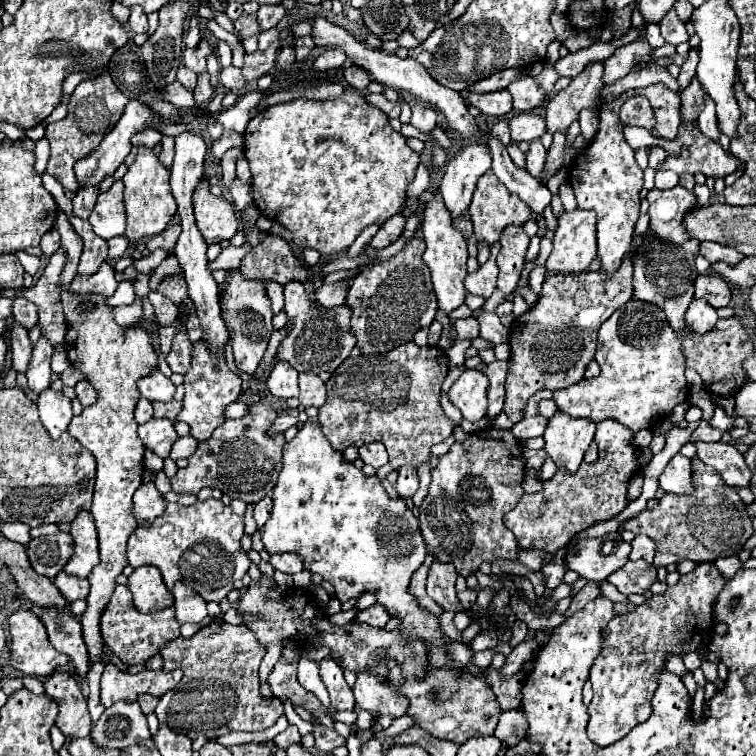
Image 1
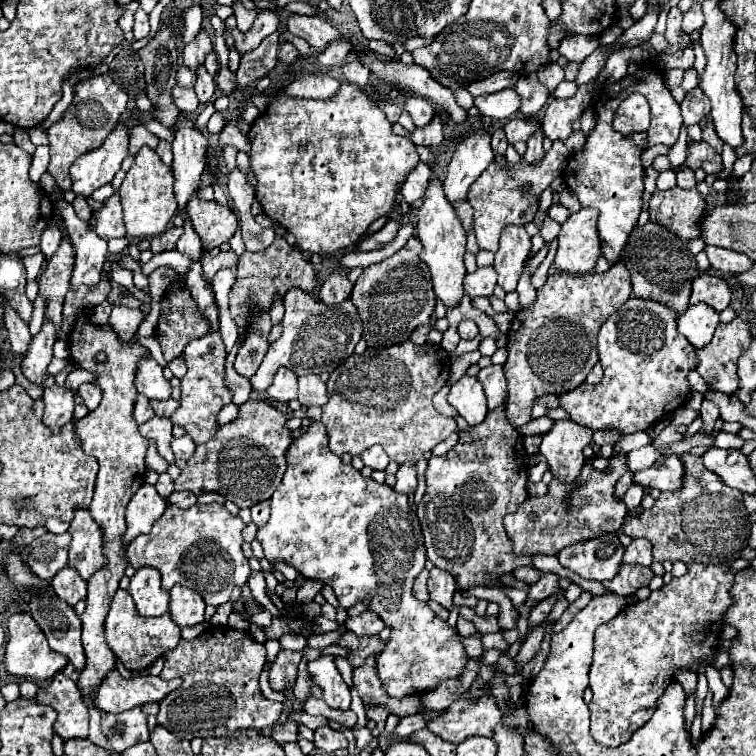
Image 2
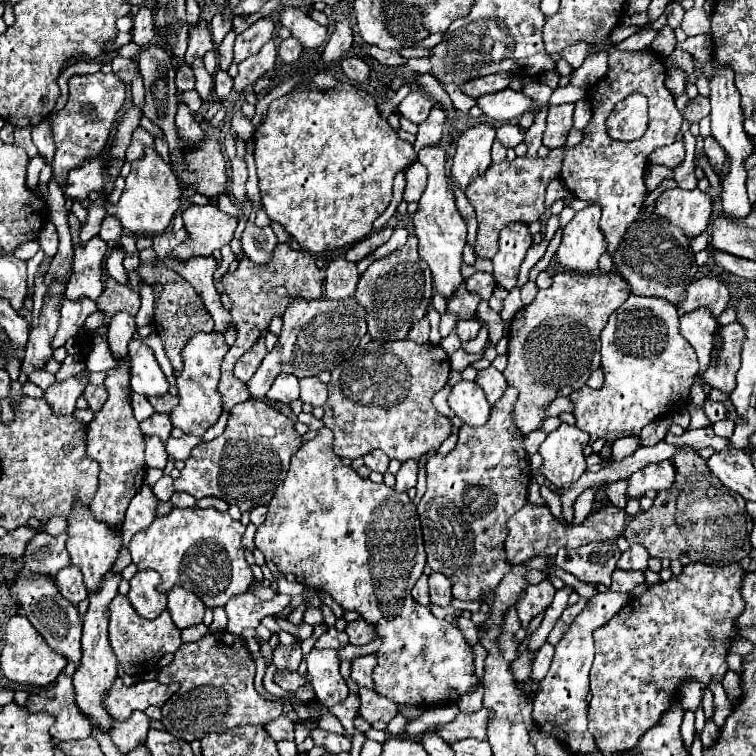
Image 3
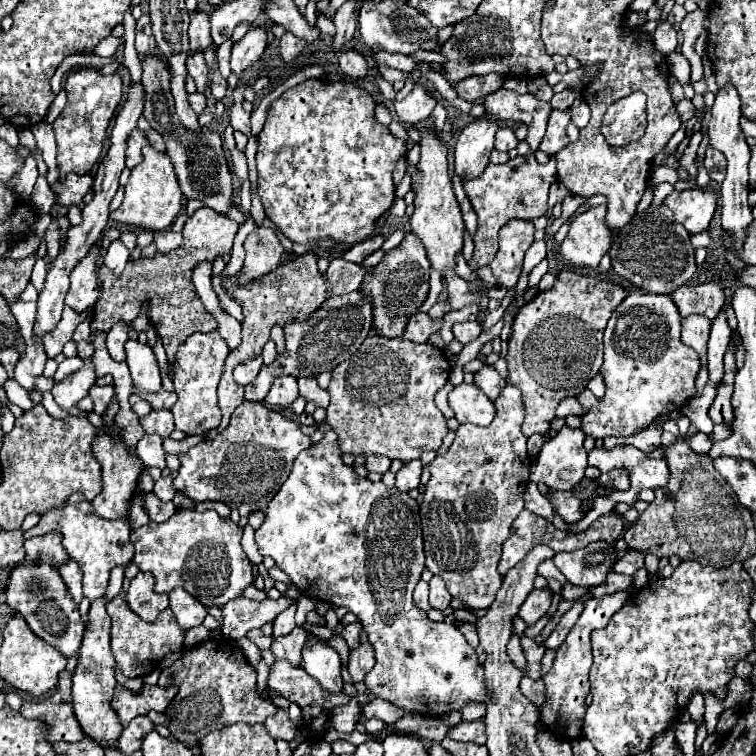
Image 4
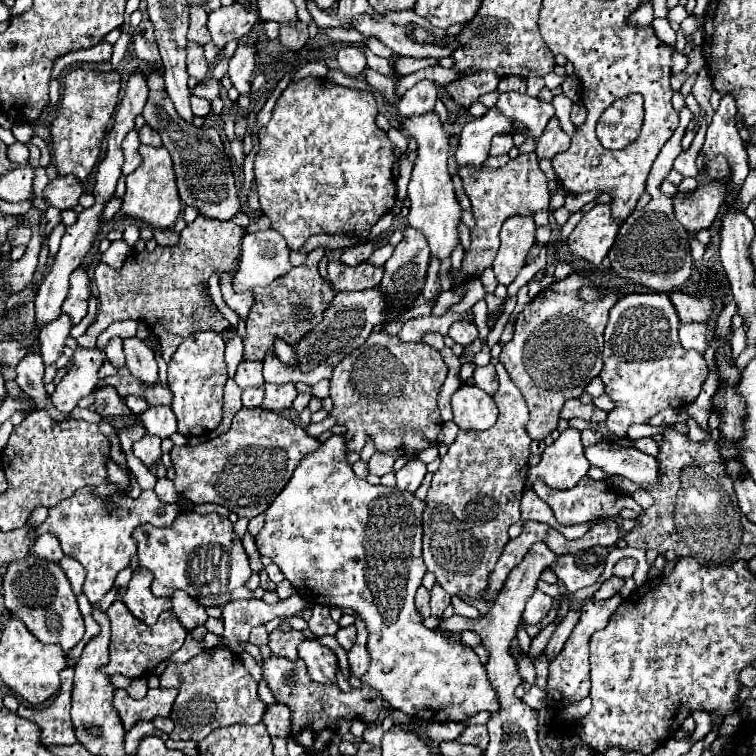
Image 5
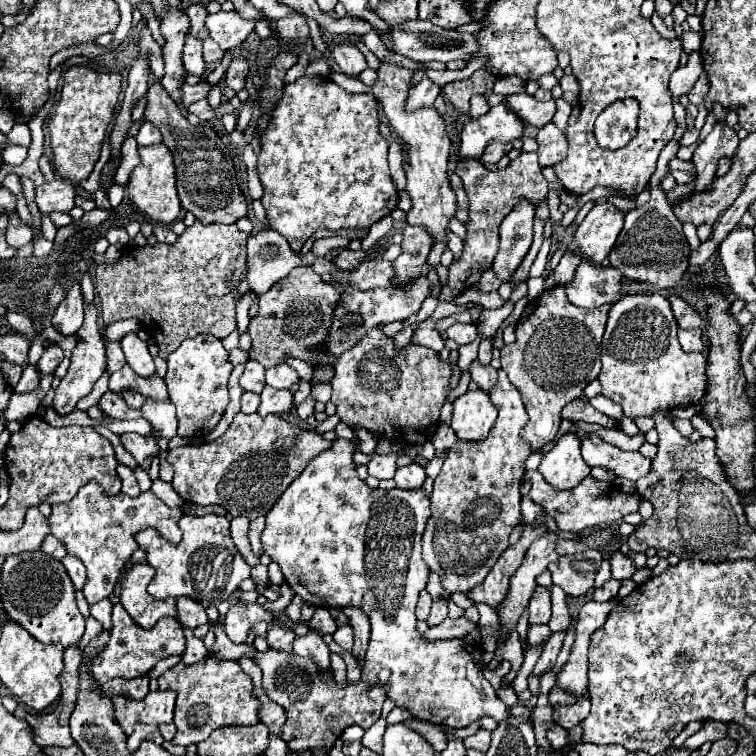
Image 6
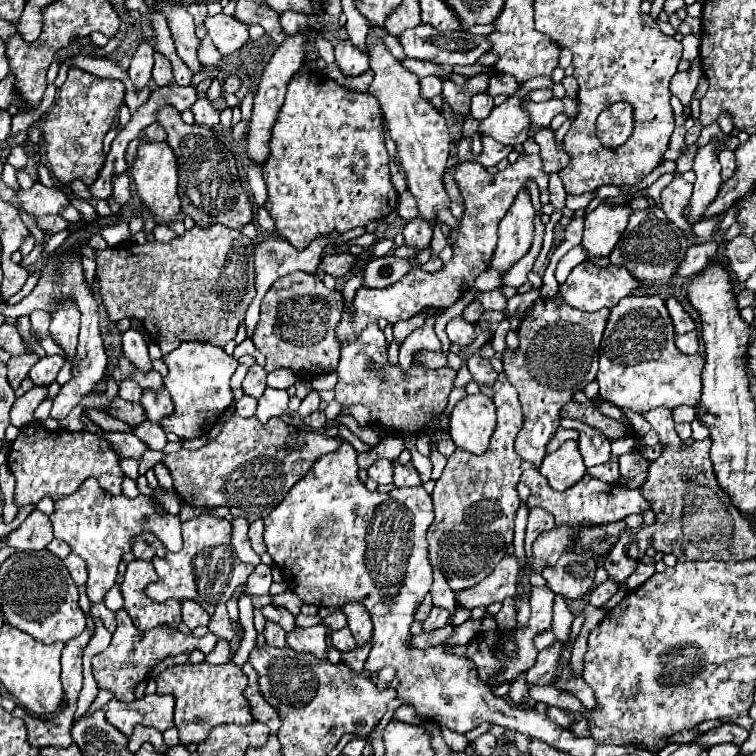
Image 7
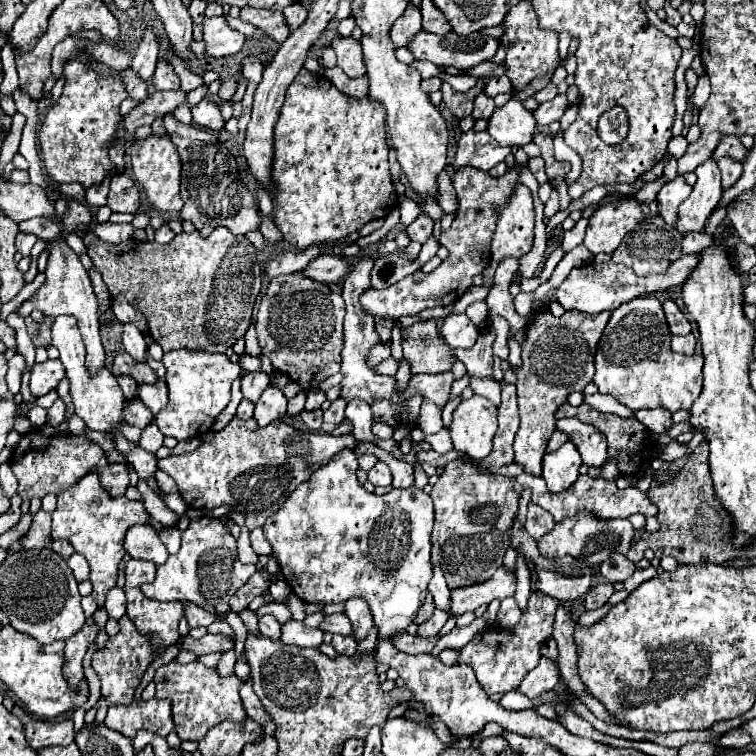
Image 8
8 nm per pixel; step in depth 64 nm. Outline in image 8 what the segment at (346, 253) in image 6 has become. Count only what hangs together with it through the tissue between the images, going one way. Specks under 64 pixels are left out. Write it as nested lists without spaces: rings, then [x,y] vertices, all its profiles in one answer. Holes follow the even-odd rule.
[[[322,254],[314,262],[310,262],[302,274],[312,280],[330,284],[330,282],[338,282],[348,272],[348,268],[350,268],[350,264],[344,256]]]

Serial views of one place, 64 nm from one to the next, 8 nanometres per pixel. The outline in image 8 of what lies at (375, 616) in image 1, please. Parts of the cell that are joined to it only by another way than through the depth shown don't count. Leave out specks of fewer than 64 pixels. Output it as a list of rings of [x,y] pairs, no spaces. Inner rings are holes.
[[[334,634],[334,638],[332,638],[332,646],[336,648],[336,652],[338,654],[342,654],[342,656],[354,656],[354,652],[356,652],[356,640],[352,638],[352,636],[342,636],[342,634]]]

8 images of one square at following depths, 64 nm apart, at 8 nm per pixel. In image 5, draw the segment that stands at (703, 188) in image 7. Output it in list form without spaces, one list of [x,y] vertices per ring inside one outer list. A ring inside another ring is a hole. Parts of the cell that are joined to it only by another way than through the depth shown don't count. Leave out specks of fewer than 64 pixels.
[[[724,94],[720,100],[720,106],[714,112],[712,124],[708,126],[706,142],[704,142],[704,154],[706,158],[712,158],[716,154],[722,154],[732,170],[740,172],[740,182],[748,176],[748,156],[746,156],[746,144],[740,138],[740,130],[736,126],[736,106],[734,96]]]

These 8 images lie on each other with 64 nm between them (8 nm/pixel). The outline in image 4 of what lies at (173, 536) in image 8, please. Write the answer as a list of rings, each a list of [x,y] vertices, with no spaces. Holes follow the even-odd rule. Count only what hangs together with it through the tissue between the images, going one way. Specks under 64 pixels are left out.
[[[148,492],[145,500],[146,510],[148,510],[152,522],[164,522],[176,512],[176,506],[172,502],[162,502],[153,492]],[[72,494],[66,508],[62,510],[54,510],[54,512],[46,512],[40,522],[24,532],[24,538],[32,538],[38,534],[46,534],[46,532],[62,532],[64,536],[64,548],[68,552],[68,556],[72,560],[76,560],[84,572],[84,596],[88,600],[96,600],[100,596],[104,596],[106,586],[108,586],[108,576],[110,570],[118,564],[128,564],[132,560],[134,554],[134,546],[130,544],[130,526],[126,522],[126,518],[122,520],[104,520],[100,518],[92,504],[80,494]]]

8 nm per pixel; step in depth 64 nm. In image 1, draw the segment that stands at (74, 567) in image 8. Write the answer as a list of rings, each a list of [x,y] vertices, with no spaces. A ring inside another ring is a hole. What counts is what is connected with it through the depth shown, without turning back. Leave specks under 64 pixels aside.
[[[60,572],[60,574],[54,578],[54,584],[56,584],[58,590],[64,594],[64,598],[70,600],[70,602],[80,600],[80,598],[86,598],[86,596],[88,596],[88,590],[90,590],[90,582],[88,582],[86,578],[66,576],[64,572]]]

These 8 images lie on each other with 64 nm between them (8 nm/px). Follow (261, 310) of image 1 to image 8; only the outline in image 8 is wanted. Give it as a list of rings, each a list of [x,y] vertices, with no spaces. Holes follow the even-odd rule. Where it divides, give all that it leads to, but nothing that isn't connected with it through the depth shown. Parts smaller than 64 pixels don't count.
[[[246,372],[246,376],[242,378],[242,394],[246,400],[256,402],[260,398],[260,394],[268,388],[268,374],[266,372]]]

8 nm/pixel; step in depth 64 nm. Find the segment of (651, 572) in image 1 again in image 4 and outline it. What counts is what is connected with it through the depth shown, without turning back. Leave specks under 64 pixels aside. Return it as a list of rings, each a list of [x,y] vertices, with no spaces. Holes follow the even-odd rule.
[[[612,570],[610,576],[606,578],[606,586],[594,586],[590,590],[590,594],[592,596],[604,596],[604,594],[612,594],[616,590],[626,590],[630,586],[634,586],[634,576],[622,576],[622,574]]]

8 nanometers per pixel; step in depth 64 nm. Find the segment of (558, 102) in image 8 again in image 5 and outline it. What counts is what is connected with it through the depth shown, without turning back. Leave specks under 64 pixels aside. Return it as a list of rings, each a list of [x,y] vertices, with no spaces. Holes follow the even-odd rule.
[[[518,92],[500,94],[496,100],[496,110],[502,112],[506,118],[522,124],[528,130],[528,136],[534,140],[542,136],[548,120],[554,116],[552,104]]]

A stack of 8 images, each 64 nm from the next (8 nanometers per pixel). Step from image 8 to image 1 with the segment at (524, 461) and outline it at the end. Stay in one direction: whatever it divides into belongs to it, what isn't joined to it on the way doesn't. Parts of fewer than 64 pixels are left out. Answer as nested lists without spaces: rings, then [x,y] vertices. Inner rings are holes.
[[[634,250],[628,252],[622,260],[622,266],[614,276],[606,276],[604,272],[580,272],[580,274],[550,274],[542,284],[540,300],[520,318],[516,318],[510,326],[510,346],[512,346],[512,364],[506,374],[506,400],[504,400],[504,412],[508,418],[516,424],[522,420],[522,410],[526,406],[526,400],[542,390],[560,390],[576,384],[582,380],[584,370],[590,360],[594,360],[596,352],[596,340],[598,340],[598,328],[602,326],[608,316],[626,304],[632,298],[632,272],[634,264],[630,264],[630,256],[634,256]]]

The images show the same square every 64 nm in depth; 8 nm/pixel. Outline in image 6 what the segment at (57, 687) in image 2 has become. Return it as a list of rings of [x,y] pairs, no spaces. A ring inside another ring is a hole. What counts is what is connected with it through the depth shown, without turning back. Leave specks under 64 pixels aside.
[[[76,644],[64,650],[64,670],[60,674],[62,692],[60,692],[60,702],[52,712],[32,714],[24,708],[24,704],[20,704],[14,712],[16,718],[22,718],[30,724],[30,728],[34,730],[34,742],[40,748],[46,748],[46,746],[64,746],[66,748],[66,746],[74,744],[74,738],[70,736],[68,718],[70,718],[70,712],[74,710],[74,702],[76,702],[80,662],[82,662],[82,654],[78,652]]]

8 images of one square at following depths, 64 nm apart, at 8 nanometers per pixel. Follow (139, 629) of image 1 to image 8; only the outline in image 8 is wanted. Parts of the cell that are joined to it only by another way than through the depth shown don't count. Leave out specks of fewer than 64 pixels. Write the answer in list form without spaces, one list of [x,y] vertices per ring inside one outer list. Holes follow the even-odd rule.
[[[126,614],[118,622],[120,622],[120,632],[116,636],[112,636],[108,640],[108,644],[102,650],[94,652],[94,656],[92,656],[92,668],[96,670],[96,674],[98,674],[100,682],[102,682],[102,696],[106,698],[106,702],[100,704],[98,714],[96,714],[98,724],[104,722],[104,716],[106,716],[106,710],[108,710],[110,704],[130,704],[134,700],[134,690],[138,688],[138,684],[140,684],[146,668],[160,654],[164,654],[164,650],[166,650],[162,646],[158,650],[154,650],[150,636],[140,634],[136,630],[136,626],[132,624],[132,620]],[[206,634],[200,640],[192,638],[192,636],[184,636],[178,640],[178,646],[182,650],[190,650],[196,656],[204,656],[204,654],[212,654],[212,652],[226,652],[234,646],[234,640],[228,640],[224,636],[214,636],[214,634]]]

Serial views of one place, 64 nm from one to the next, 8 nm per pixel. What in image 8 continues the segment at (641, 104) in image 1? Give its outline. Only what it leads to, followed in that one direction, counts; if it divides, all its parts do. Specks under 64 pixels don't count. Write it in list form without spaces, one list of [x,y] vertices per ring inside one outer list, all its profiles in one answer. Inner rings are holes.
[[[610,108],[598,120],[598,136],[606,144],[620,144],[626,138],[628,120],[624,108]]]

